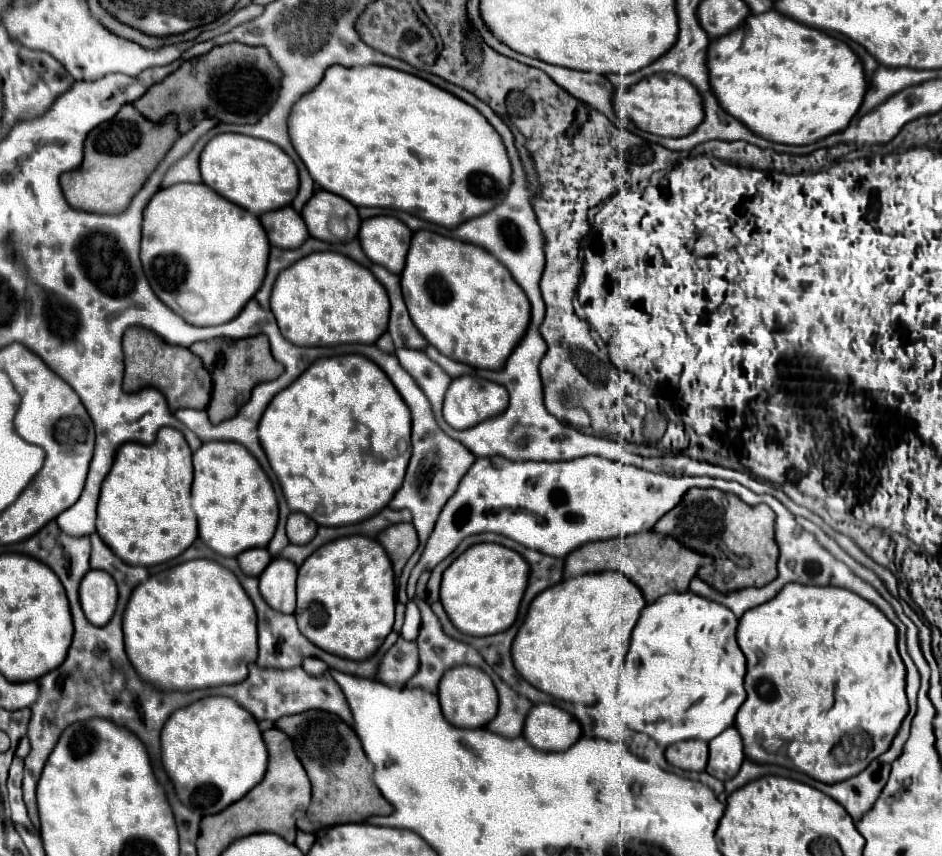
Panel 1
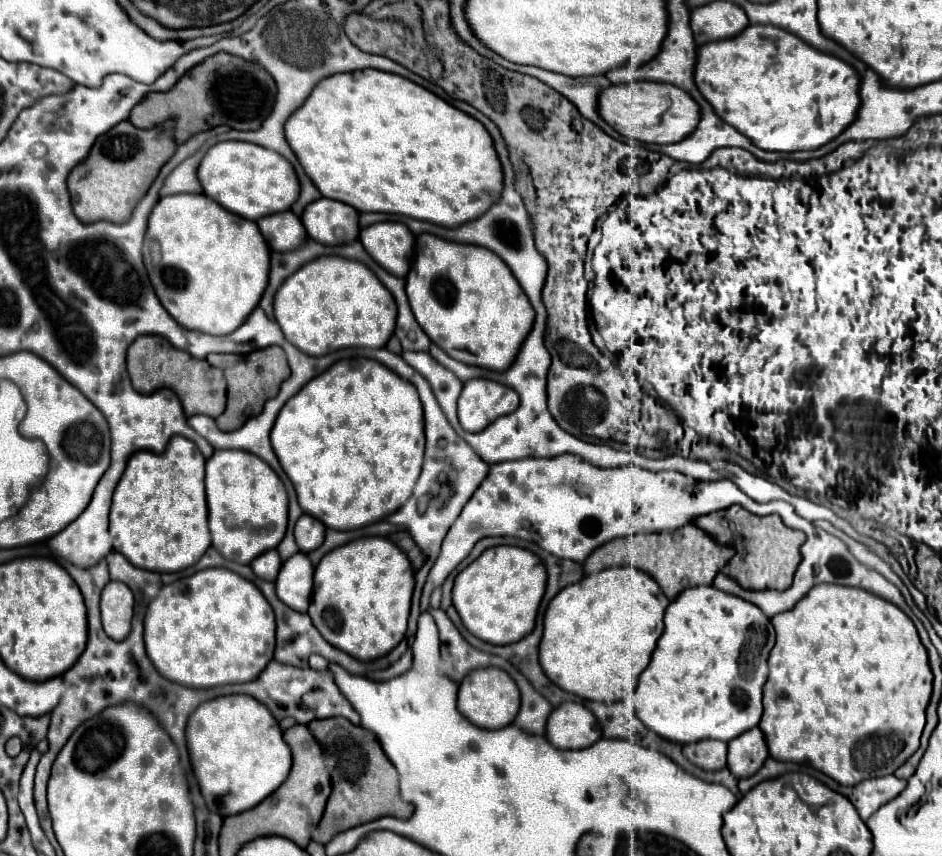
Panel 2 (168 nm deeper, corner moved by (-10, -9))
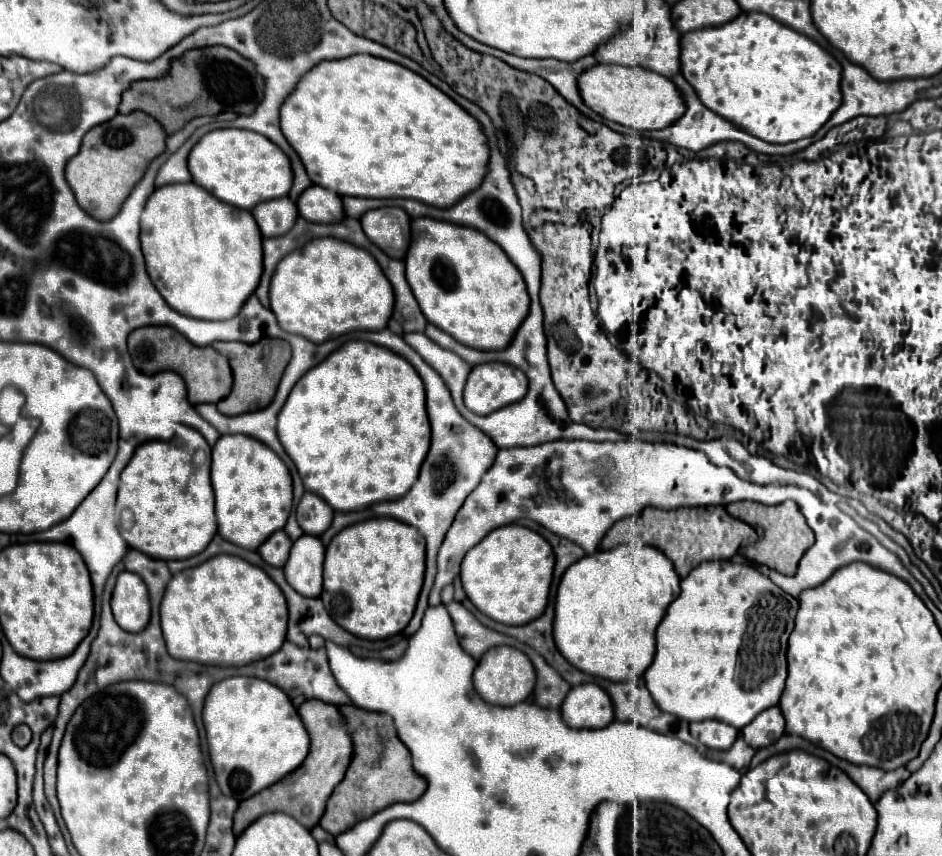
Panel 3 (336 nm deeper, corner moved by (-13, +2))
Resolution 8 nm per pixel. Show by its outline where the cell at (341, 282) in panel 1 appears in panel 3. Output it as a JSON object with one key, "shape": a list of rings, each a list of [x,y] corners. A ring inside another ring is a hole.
{"shape":[[[334,237],[312,239],[308,247],[288,253],[270,283],[270,309],[278,325],[314,343],[324,343],[350,331],[380,331],[392,317],[392,305],[392,285],[388,285],[376,259],[368,251]]]}

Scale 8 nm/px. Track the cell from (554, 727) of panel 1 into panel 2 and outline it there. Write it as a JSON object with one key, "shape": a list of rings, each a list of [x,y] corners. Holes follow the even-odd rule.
{"shape":[[[563,702],[551,712],[545,738],[559,750],[581,750],[601,738],[601,726],[585,706]]]}

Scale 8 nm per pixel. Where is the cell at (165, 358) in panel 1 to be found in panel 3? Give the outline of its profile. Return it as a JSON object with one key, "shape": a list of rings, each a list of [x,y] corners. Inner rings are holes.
{"shape":[[[142,327],[132,331],[128,337],[128,351],[132,355],[136,369],[146,375],[152,375],[164,369],[178,373],[186,381],[188,401],[192,405],[218,403],[232,389],[232,371],[230,371],[228,359],[212,347],[198,347],[190,343],[174,327]]]}

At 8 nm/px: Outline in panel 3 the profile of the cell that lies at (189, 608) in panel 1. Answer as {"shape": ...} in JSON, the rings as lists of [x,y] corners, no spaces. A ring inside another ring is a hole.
{"shape":[[[216,555],[170,579],[160,621],[172,657],[202,665],[246,665],[276,653],[286,641],[288,605],[280,587],[260,567],[236,555]]]}

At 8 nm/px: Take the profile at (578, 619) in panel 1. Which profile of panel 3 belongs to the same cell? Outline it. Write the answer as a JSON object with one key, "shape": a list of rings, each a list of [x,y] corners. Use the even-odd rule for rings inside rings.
{"shape":[[[642,539],[586,555],[566,569],[558,585],[556,647],[584,673],[610,681],[642,677],[654,659],[656,627],[678,593],[680,577],[674,563]]]}

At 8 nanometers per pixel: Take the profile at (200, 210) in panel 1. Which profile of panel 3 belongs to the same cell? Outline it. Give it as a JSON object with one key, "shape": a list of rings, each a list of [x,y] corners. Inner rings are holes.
{"shape":[[[196,183],[158,187],[140,219],[146,271],[166,303],[186,317],[232,319],[262,275],[262,237],[248,211],[234,209]]]}

